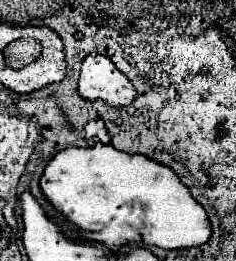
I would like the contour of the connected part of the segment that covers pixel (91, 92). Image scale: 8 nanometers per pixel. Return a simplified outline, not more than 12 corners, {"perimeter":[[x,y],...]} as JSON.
{"perimeter":[[86,56],[80,96],[128,106],[132,82],[106,56]]}

